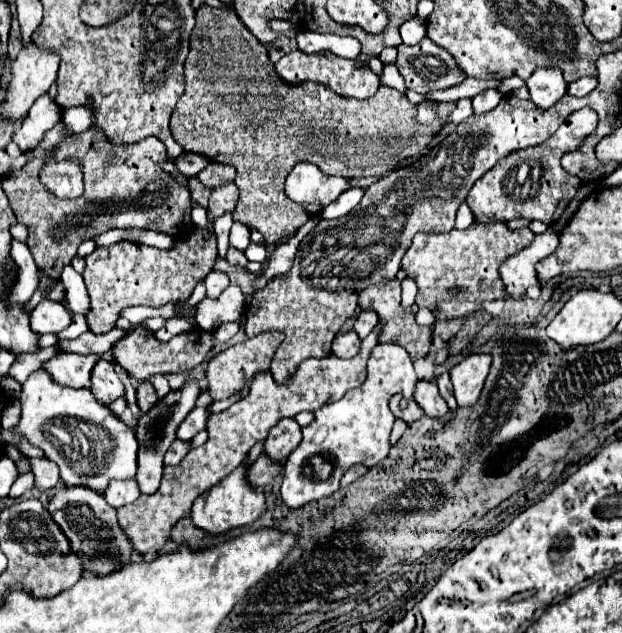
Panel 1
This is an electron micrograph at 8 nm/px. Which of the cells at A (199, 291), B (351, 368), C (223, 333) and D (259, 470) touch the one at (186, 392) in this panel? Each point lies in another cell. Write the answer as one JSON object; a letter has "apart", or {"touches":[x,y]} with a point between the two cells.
{"A":"apart","B":{"touches":[158,486]},"C":"apart","D":"apart"}

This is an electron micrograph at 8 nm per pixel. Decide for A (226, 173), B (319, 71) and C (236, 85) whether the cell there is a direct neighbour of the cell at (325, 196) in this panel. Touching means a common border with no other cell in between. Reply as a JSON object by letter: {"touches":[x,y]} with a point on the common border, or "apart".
{"A":"apart","B":"apart","C":{"touches":[285,181]}}

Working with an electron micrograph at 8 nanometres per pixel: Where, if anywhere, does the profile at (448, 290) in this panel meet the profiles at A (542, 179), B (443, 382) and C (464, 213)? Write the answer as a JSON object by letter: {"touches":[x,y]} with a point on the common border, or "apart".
{"A":{"touches":[492,219]},"B":"apart","C":{"touches":[463,228]}}

